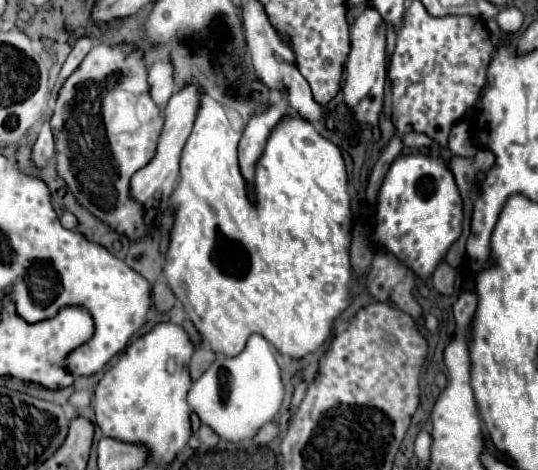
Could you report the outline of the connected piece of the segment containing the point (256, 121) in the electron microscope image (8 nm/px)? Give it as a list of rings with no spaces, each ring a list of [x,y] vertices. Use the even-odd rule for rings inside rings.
[[[280,91],[280,101],[268,105],[264,111],[252,115],[244,133],[242,133],[242,139],[238,145],[238,161],[240,161],[242,177],[248,183],[248,199],[250,201],[256,201],[254,199],[254,185],[252,185],[256,163],[264,153],[264,145],[266,145],[272,129],[288,115],[292,115],[292,109],[290,109],[286,93]]]

